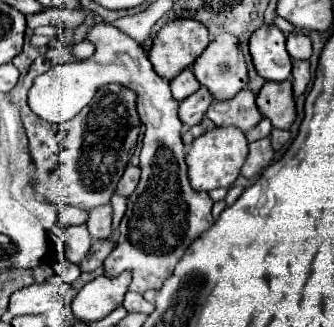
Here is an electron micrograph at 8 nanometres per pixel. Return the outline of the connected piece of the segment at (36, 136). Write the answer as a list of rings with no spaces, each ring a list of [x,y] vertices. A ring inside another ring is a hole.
[[[54,47],[46,49],[46,53],[32,63],[20,93],[20,115],[30,141],[30,157],[34,161],[32,185],[44,199],[52,203],[66,203],[90,211],[110,203],[110,197],[116,193],[116,183],[134,155],[140,133],[136,95],[122,85],[108,85],[98,91],[94,101],[90,101],[76,119],[66,123],[48,123],[28,107],[26,93],[38,75],[58,63],[60,51]]]

